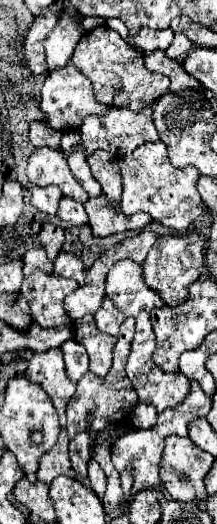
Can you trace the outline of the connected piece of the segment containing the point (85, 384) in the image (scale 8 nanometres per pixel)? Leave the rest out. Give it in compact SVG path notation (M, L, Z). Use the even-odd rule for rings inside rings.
M128 318L122 324L122 328L120 328L118 342L114 346L114 364L112 364L112 370L104 378L96 378L92 372L86 372L82 376L82 380L78 380L78 390L70 398L68 408L66 408L66 412L68 412L66 432L68 432L70 440L78 432L82 432L86 428L92 428L94 432L100 432L100 430L104 430L110 424L128 420L130 414L134 412L134 406L138 404L138 396L134 388L132 388L132 382L128 380L126 370L124 370L128 354L130 354L130 342L132 342L132 338L134 338L134 318Z

